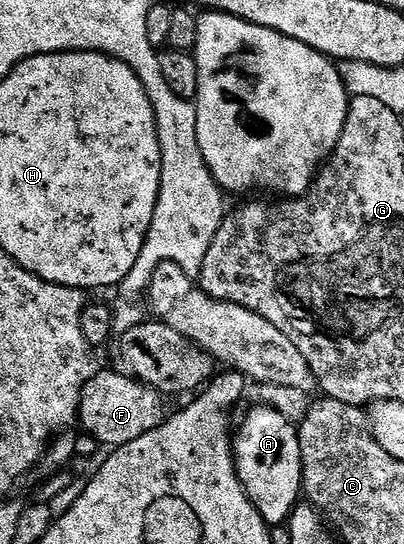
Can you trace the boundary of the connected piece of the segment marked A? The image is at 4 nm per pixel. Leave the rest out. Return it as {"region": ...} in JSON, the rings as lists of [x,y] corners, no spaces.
{"region":[[[266,406],[255,408],[234,429],[233,451],[241,486],[261,518],[268,526],[286,525],[303,491],[303,463],[296,425],[277,410]]]}

